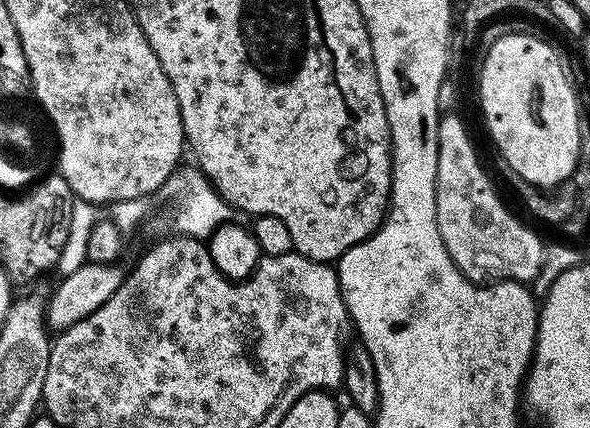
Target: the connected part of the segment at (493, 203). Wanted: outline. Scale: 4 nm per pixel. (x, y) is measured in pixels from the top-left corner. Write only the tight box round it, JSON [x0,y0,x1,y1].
[437,112,543,284]

